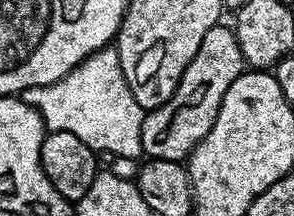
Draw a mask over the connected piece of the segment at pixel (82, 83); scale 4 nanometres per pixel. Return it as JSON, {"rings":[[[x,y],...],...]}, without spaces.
{"rings":[[[114,47],[90,54],[81,65],[54,83],[24,90],[22,99],[40,112],[45,130],[78,135],[97,154],[138,158],[143,154],[140,132],[146,111],[134,99],[126,75],[122,75],[122,59]]]}

